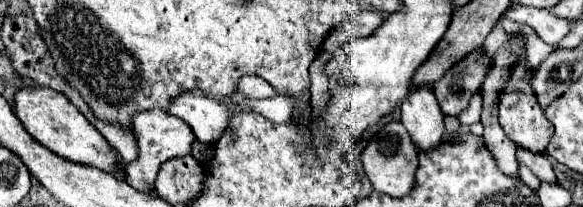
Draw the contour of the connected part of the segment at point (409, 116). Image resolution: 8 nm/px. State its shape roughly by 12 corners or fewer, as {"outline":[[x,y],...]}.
{"outline":[[412,90],[402,124],[416,148],[438,148],[442,114],[432,90]]}

